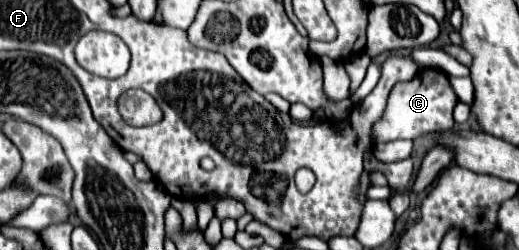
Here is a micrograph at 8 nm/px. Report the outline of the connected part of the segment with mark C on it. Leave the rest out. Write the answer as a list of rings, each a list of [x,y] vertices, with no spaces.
[[[420,69],[414,79],[400,81],[392,87],[384,115],[372,125],[374,145],[388,143],[394,139],[414,139],[422,133],[446,131],[454,127],[452,109],[458,103],[458,97],[448,81],[448,75],[442,69]]]

